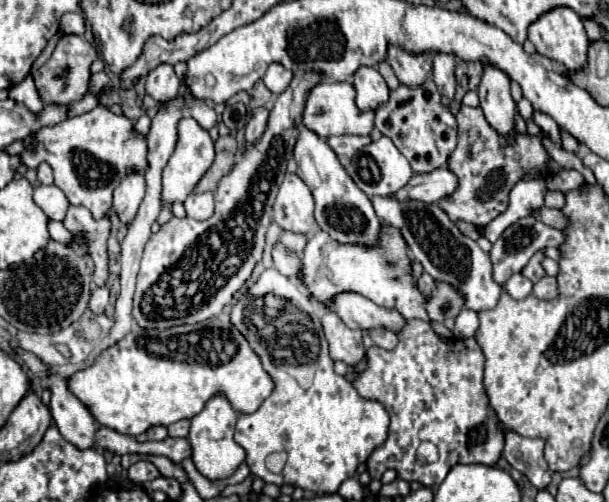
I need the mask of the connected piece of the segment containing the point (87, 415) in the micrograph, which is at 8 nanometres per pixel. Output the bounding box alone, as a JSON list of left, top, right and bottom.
[18,351,96,449]

